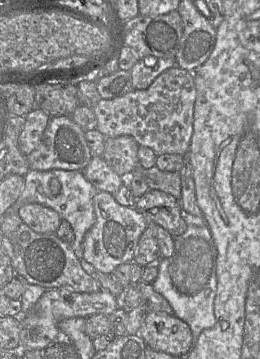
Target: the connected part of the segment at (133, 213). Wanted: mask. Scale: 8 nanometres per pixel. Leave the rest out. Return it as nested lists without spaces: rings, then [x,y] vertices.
[[[98,191],[93,198],[95,223],[83,240],[83,260],[90,264],[95,273],[112,274],[121,264],[134,260],[139,239],[149,220],[136,208],[120,205],[108,192]]]

